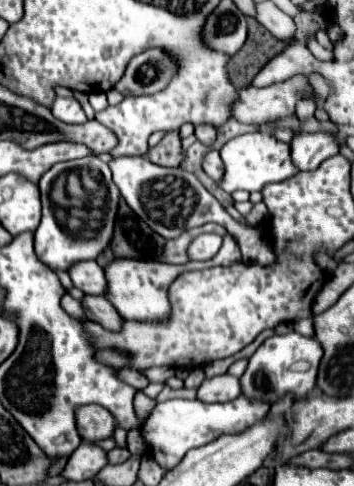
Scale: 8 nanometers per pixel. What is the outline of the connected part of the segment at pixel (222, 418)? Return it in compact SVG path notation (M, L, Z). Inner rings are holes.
M243 394L239 398L223 402L223 404L209 404L209 402L201 402L197 398L195 400L167 400L153 408L149 418L141 426L141 432L143 432L143 440L147 444L147 452L161 466L165 466L169 470L185 456L187 450L209 444L211 440L215 440L221 434L235 434L235 432L247 430L253 422L263 418L269 408L271 408L269 402L263 402L257 398L247 398Z

